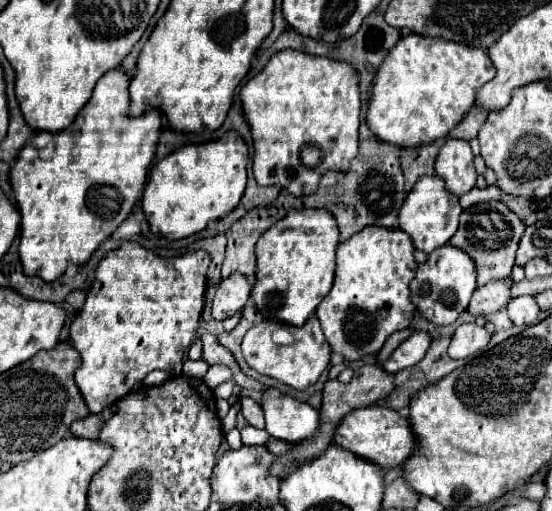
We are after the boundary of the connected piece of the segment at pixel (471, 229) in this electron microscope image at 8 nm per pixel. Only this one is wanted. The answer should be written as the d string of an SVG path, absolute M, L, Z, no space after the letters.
M482 202L474 208L468 208L460 214L460 226L458 232L450 238L450 244L464 250L476 264L476 282L478 286L490 282L490 280L502 280L508 278L514 268L514 256L518 242L524 232L524 222L510 212L502 202Z

